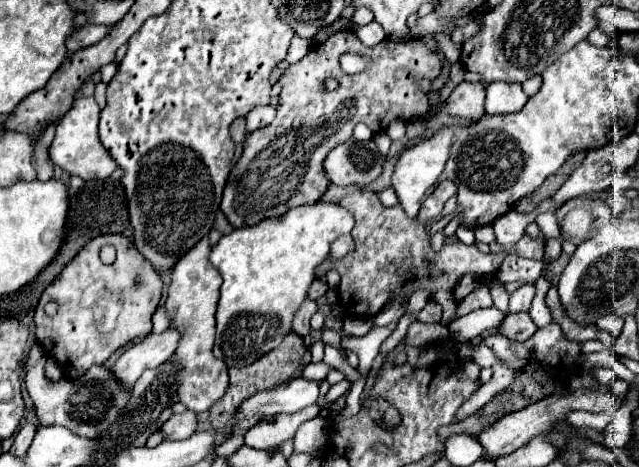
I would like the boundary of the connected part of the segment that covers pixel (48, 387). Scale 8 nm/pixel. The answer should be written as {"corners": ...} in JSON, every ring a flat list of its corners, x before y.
{"corners":[[33,345,25,359,23,381,35,403,41,425,61,425,61,427,67,427,73,435,87,437,87,439,97,437,99,431,105,431,117,419,119,409,127,405,127,399,131,395,119,385,119,381,105,367,91,367,87,375,79,377,77,381,61,379,55,383,47,379,45,377,45,353,39,345]]}

